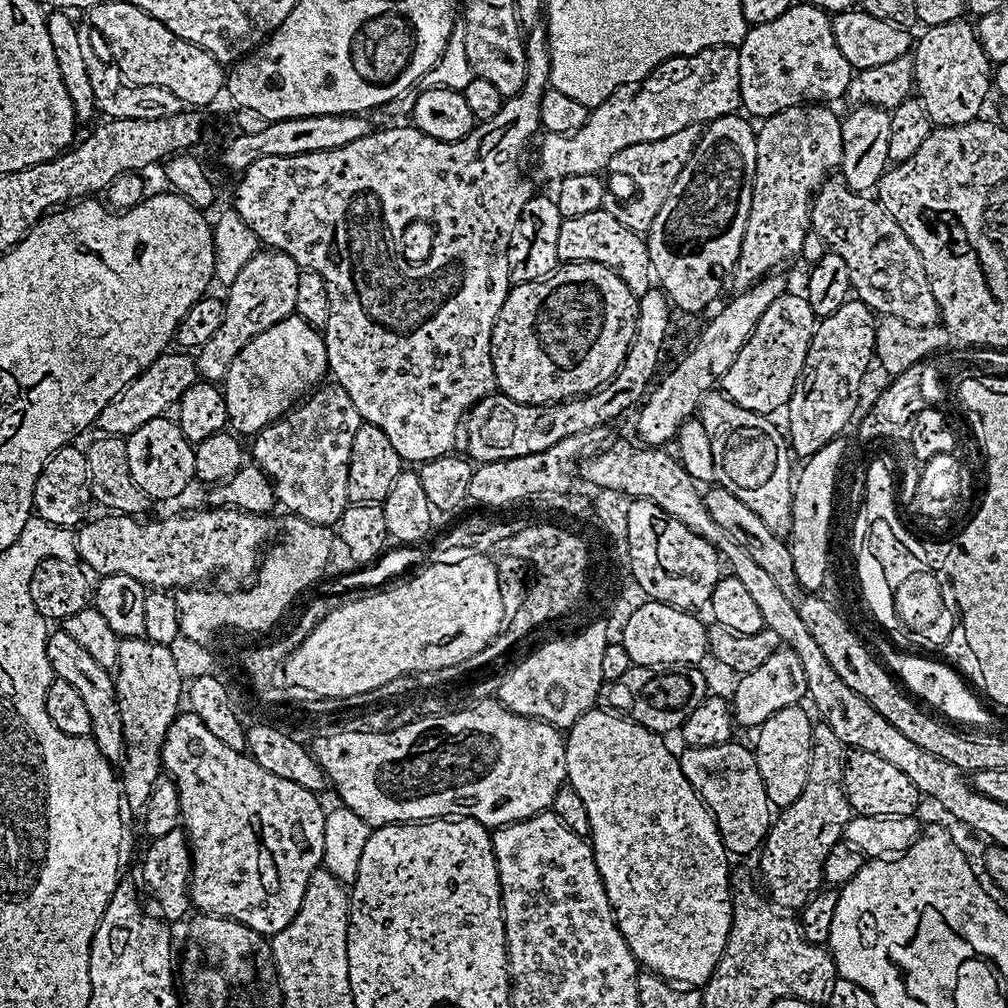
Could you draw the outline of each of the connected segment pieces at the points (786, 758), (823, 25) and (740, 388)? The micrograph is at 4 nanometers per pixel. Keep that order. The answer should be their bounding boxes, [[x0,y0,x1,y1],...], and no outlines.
[[754,704,812,810],[737,2,854,120],[718,290,818,414]]

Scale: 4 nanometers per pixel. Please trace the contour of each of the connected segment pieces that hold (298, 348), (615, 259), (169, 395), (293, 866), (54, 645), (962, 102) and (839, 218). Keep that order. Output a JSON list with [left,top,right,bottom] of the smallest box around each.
[[222,314,327,434],[558,211,654,298],[95,350,198,437],[163,711,326,938],[48,630,124,762],[914,19,994,128],[809,172,941,328]]

